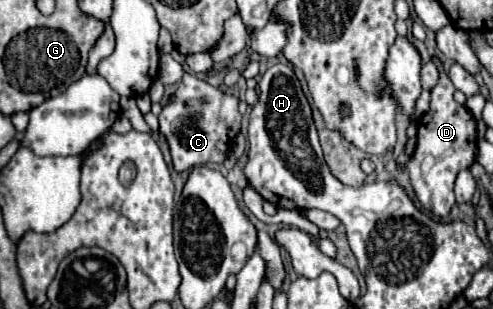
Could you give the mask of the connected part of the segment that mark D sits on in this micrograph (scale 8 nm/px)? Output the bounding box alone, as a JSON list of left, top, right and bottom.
[409,69,477,217]

